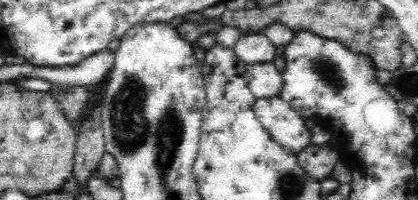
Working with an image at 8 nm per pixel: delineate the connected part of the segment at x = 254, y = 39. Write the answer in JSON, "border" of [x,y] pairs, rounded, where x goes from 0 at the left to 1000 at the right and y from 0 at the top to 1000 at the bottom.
{"border":[[[579,170],[557,235],[565,285],[589,330],[617,325],[627,310],[653,310],[660,240],[644,190],[617,170]]]}

